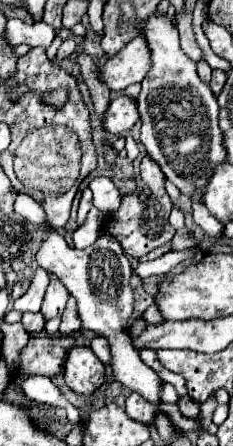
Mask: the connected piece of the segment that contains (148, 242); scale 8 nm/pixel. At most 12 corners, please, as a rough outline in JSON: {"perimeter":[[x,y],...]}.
{"perimeter":[[140,164],[148,198],[126,196],[100,234],[134,258],[174,236],[160,164]]}

